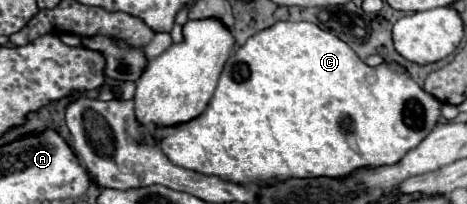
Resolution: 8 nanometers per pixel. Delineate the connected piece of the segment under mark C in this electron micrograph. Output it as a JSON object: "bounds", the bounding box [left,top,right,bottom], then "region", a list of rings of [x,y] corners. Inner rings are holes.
{"bounds":[154,21,442,185],"region":[[[278,21],[272,27],[254,33],[244,45],[236,47],[236,51],[228,57],[224,71],[220,75],[216,93],[210,99],[210,103],[202,115],[198,115],[196,119],[190,119],[186,123],[174,125],[174,127],[156,127],[154,135],[160,143],[160,149],[174,165],[184,167],[184,169],[192,169],[198,173],[206,173],[206,175],[218,175],[218,177],[230,179],[240,185],[270,183],[270,179],[290,179],[290,177],[318,177],[318,175],[342,177],[358,167],[366,167],[366,165],[380,167],[380,165],[390,165],[390,163],[396,163],[398,159],[402,159],[402,155],[406,155],[406,151],[416,147],[438,125],[440,107],[442,107],[442,103],[438,99],[434,99],[430,93],[422,91],[402,65],[398,65],[394,61],[390,61],[390,63],[384,61],[376,67],[370,67],[334,33],[328,33],[308,21]]]}

